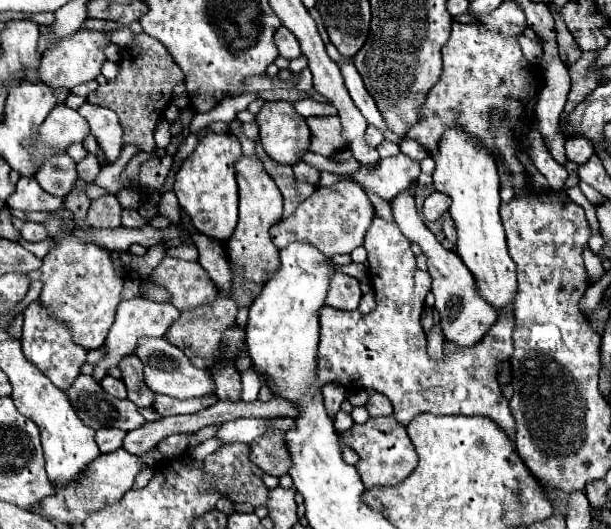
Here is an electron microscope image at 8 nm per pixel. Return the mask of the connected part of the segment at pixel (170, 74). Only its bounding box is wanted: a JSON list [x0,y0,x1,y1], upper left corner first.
[87,31,183,153]

